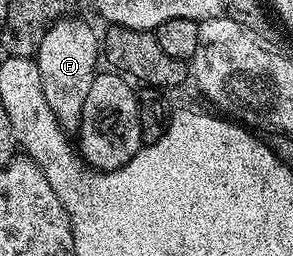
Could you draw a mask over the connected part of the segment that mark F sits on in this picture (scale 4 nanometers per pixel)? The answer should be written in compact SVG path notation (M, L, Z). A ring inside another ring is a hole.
M68 16L53 23L49 32L41 40L34 55L37 68L41 72L41 88L45 92L45 101L52 109L57 124L66 132L75 132L79 128L79 117L85 108L85 96L93 84L97 67L101 62L101 38L87 22Z

